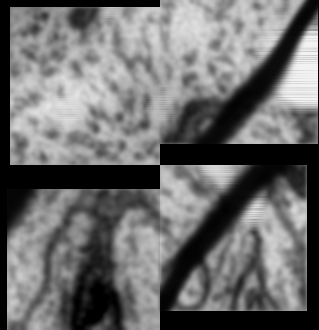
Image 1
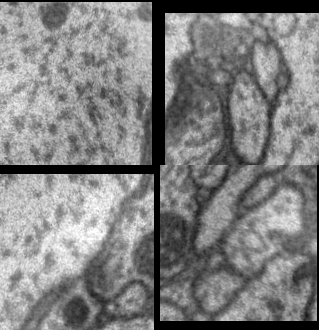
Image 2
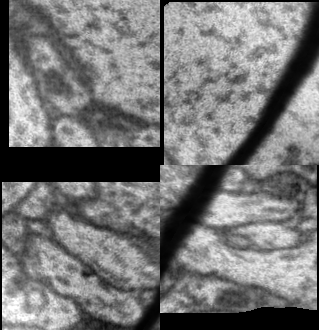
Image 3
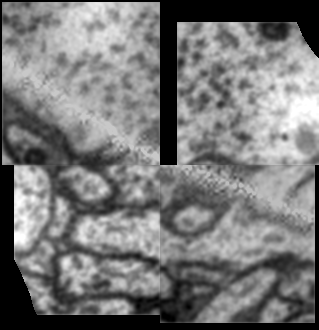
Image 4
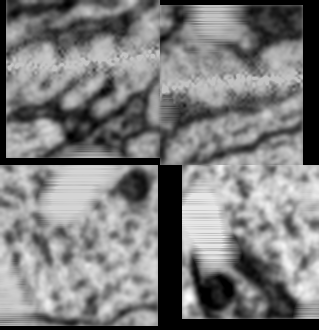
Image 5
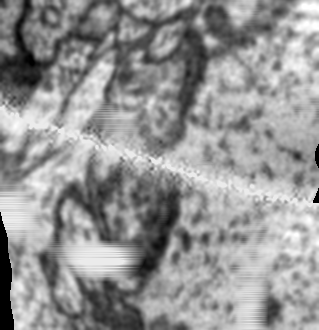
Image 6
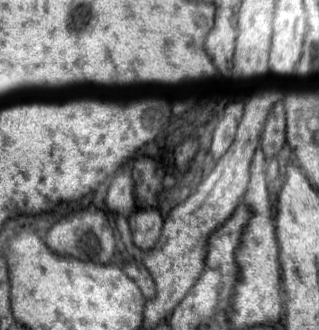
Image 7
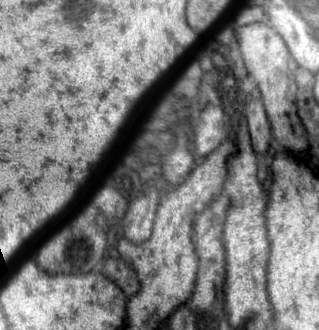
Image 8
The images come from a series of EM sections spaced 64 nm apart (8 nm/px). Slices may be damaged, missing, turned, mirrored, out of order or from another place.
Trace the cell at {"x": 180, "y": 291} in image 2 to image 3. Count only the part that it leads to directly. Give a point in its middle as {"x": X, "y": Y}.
{"x": 34, "y": 207}

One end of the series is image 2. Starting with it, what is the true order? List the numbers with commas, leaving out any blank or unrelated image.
2, 6, 3, 4, 1, 7, 8, 5

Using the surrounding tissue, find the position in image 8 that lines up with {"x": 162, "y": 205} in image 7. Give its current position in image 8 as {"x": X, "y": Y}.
{"x": 150, "y": 199}

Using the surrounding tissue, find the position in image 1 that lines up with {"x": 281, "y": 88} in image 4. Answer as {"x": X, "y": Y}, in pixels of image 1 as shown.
{"x": 144, "y": 30}

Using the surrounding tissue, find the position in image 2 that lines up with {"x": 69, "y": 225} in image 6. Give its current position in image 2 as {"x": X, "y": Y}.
{"x": 256, "y": 119}

